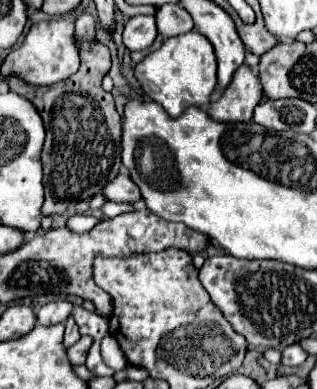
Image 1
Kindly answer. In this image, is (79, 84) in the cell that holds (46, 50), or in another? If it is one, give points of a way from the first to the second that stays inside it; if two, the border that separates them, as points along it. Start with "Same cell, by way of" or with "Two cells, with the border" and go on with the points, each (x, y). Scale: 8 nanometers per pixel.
Two cells, with the border (16, 76), (36, 87), (43, 87), (44, 85), (62, 82), (69, 78), (69, 76), (75, 75), (80, 66), (78, 48), (75, 46), (76, 41)

